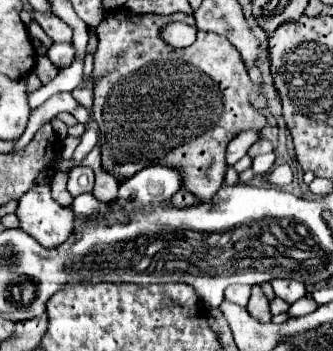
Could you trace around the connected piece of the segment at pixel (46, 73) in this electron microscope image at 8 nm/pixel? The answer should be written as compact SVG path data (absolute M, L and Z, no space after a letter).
M38 56L38 58L36 58L36 68L34 68L34 72L36 72L36 76L38 76L40 80L48 82L48 80L54 78L56 66L54 66L46 56Z

